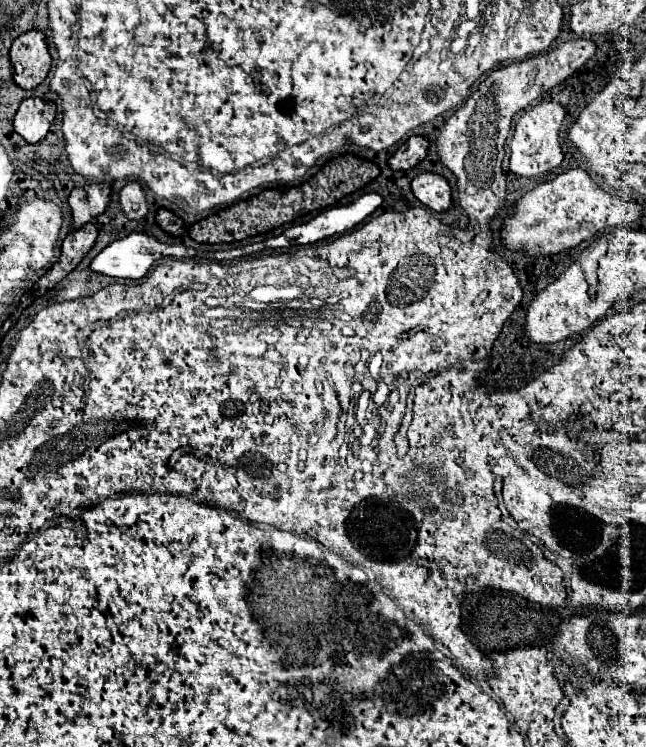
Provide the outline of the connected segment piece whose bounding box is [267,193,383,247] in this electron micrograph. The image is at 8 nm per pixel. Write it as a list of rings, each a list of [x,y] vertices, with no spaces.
[[[367,193],[349,205],[331,207],[331,209],[319,213],[309,223],[285,229],[279,237],[269,239],[267,247],[309,245],[319,239],[327,239],[335,233],[345,233],[345,231],[353,229],[355,225],[359,225],[365,217],[369,217],[381,203],[383,203],[383,197],[379,193]]]

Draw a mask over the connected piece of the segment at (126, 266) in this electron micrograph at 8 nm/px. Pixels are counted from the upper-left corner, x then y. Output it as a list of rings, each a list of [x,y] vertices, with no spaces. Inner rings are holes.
[[[129,233],[123,239],[117,239],[113,243],[109,243],[93,261],[91,261],[91,269],[103,275],[111,275],[111,277],[121,277],[121,279],[141,279],[149,267],[155,263],[155,259],[161,257],[175,257],[175,259],[187,259],[187,257],[197,257],[197,251],[193,247],[187,247],[183,243],[163,243],[153,235],[147,233]]]

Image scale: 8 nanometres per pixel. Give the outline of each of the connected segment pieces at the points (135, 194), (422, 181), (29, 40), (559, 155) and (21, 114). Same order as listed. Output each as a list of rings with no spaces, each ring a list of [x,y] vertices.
[[[129,181],[121,189],[121,209],[129,219],[141,219],[147,215],[147,199],[139,181]]]
[[[421,173],[411,181],[415,197],[433,211],[449,211],[453,207],[451,185],[443,175]]]
[[[27,31],[11,45],[11,63],[15,69],[13,79],[23,89],[37,87],[47,77],[51,61],[43,31]]]
[[[543,101],[535,107],[527,109],[515,125],[515,133],[511,139],[511,157],[509,169],[519,177],[535,177],[555,169],[563,161],[563,151],[559,143],[559,129],[565,119],[565,107],[555,101]]]
[[[29,97],[21,101],[13,125],[15,125],[15,131],[27,143],[37,143],[49,133],[53,119],[55,119],[53,101],[45,101],[41,97]]]

